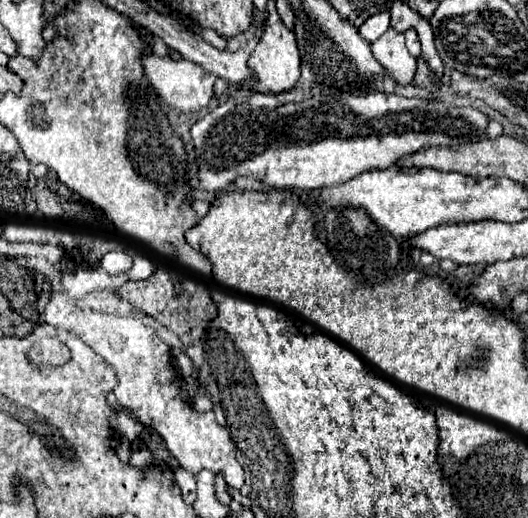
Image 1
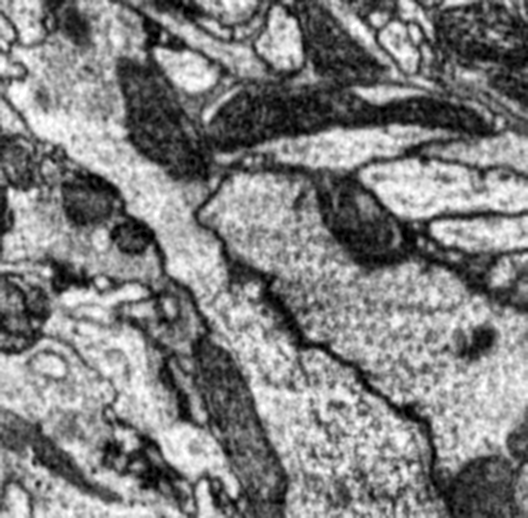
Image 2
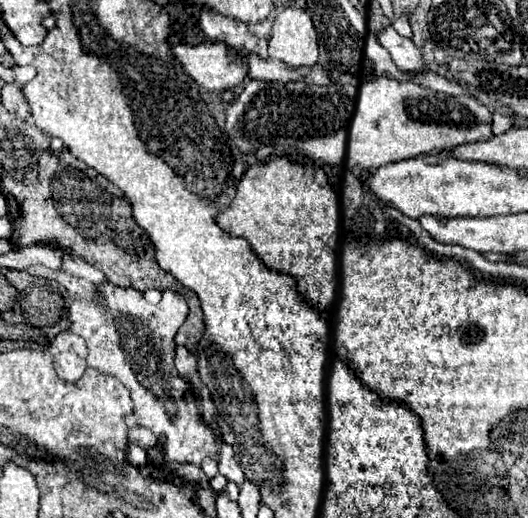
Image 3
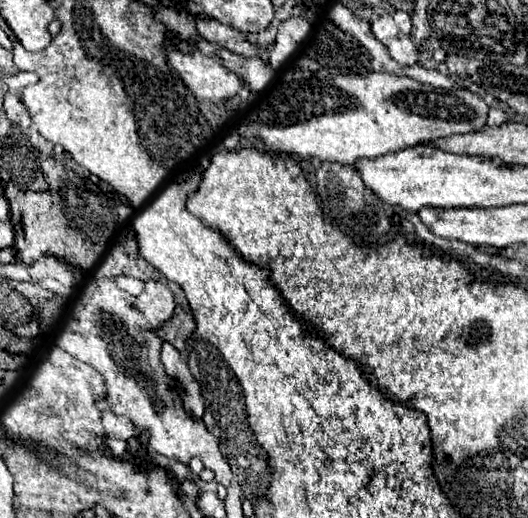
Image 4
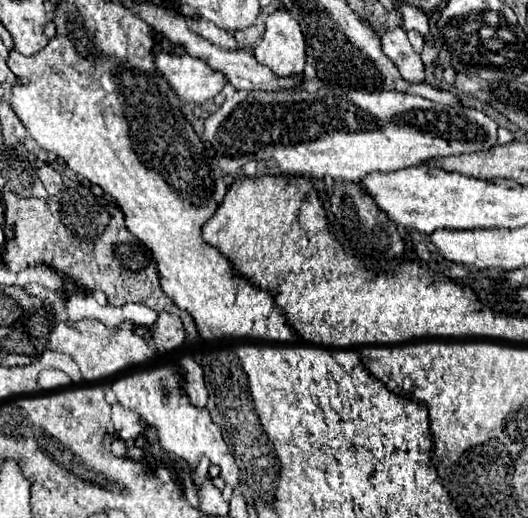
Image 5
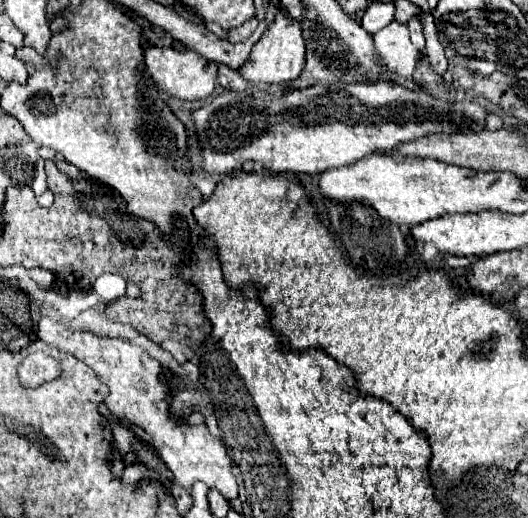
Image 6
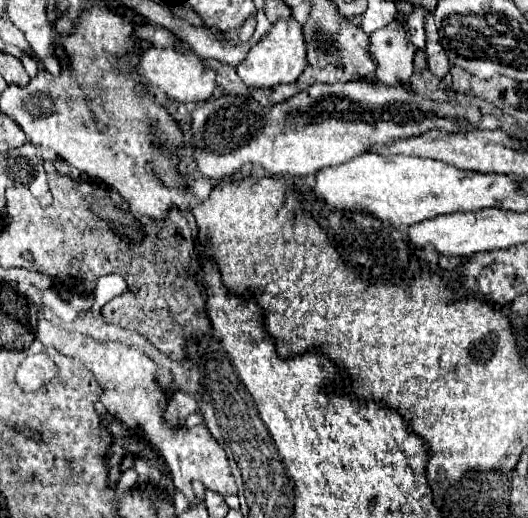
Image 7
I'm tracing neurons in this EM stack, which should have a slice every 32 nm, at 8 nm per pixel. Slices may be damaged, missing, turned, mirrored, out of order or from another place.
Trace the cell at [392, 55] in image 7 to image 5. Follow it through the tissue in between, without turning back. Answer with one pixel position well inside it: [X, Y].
[396, 47]

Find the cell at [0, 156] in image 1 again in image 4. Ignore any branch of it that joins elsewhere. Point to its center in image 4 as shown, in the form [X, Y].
[14, 106]

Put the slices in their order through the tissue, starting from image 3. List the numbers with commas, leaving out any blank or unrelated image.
3, 4, 5, 2, 1, 6, 7

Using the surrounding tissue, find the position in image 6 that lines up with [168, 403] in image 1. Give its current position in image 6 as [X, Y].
[163, 416]

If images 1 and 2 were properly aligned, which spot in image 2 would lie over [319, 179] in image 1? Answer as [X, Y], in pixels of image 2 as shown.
[325, 164]

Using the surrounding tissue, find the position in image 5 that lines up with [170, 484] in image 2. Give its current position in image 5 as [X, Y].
[168, 472]

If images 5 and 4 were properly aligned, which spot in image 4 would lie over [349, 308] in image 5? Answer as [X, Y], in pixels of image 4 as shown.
[339, 290]

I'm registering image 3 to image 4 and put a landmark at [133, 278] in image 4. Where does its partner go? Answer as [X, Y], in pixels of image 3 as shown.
[152, 287]

